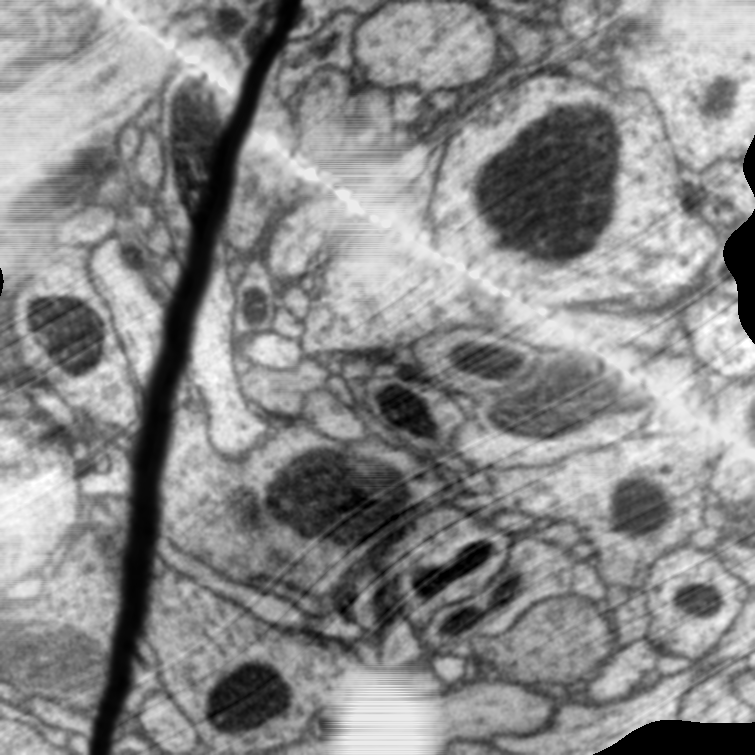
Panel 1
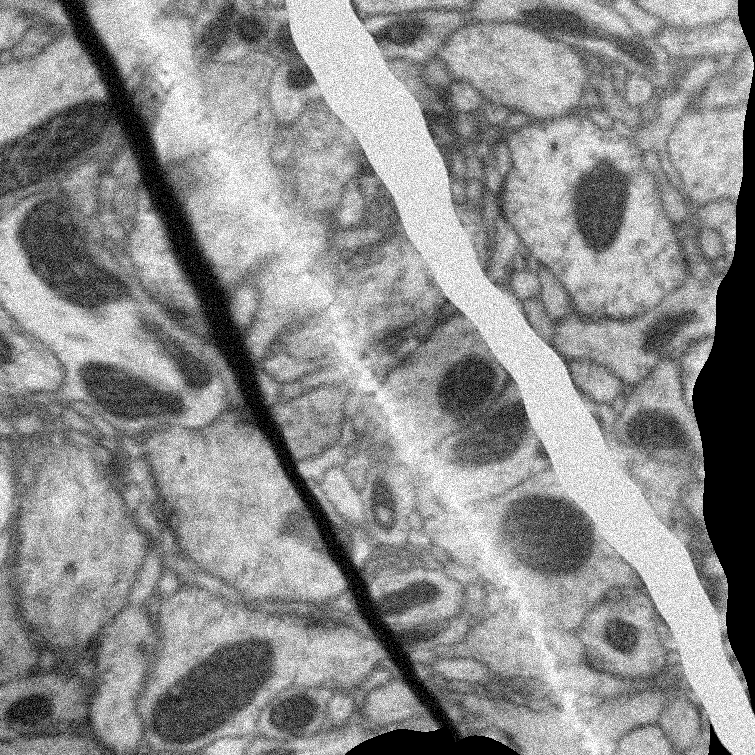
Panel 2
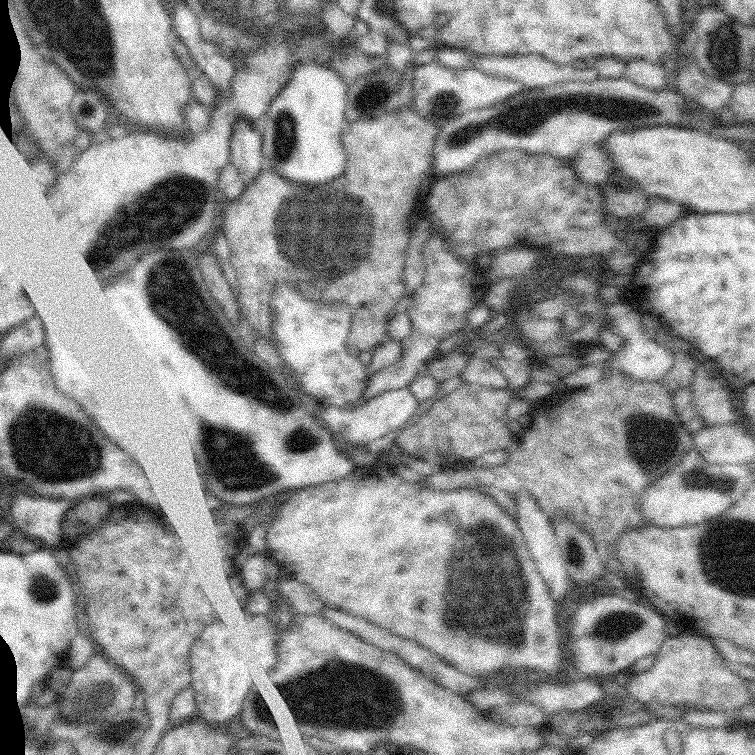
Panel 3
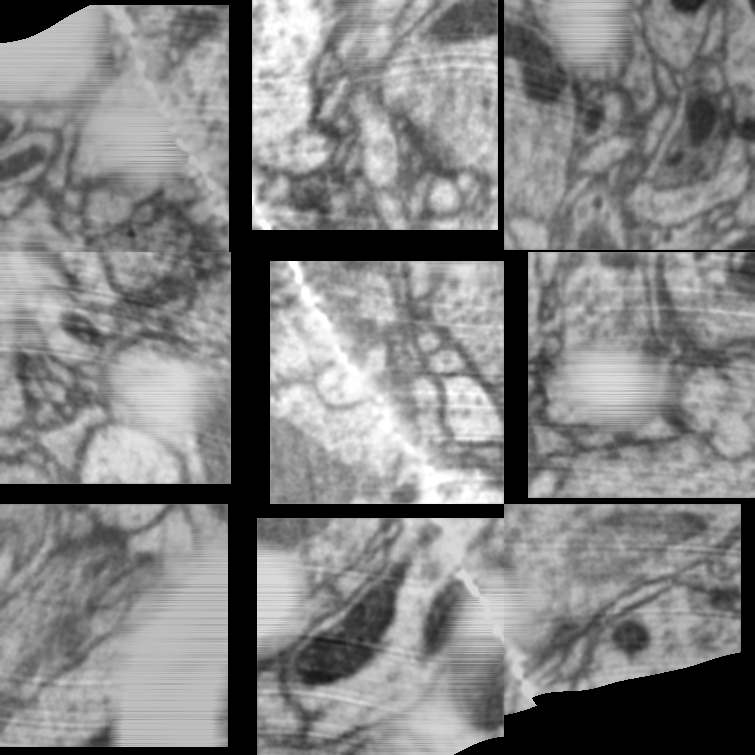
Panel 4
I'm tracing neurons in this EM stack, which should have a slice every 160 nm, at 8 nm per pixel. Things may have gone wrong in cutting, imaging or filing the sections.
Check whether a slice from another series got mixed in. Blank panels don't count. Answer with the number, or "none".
none

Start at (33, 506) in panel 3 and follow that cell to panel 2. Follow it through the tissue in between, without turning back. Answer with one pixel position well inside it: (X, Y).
(132, 364)

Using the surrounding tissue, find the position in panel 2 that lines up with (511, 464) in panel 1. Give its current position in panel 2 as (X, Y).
(436, 510)

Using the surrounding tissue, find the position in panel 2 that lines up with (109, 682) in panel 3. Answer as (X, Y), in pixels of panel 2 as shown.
(1, 642)

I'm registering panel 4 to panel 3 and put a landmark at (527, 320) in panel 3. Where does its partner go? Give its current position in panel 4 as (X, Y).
(300, 224)

